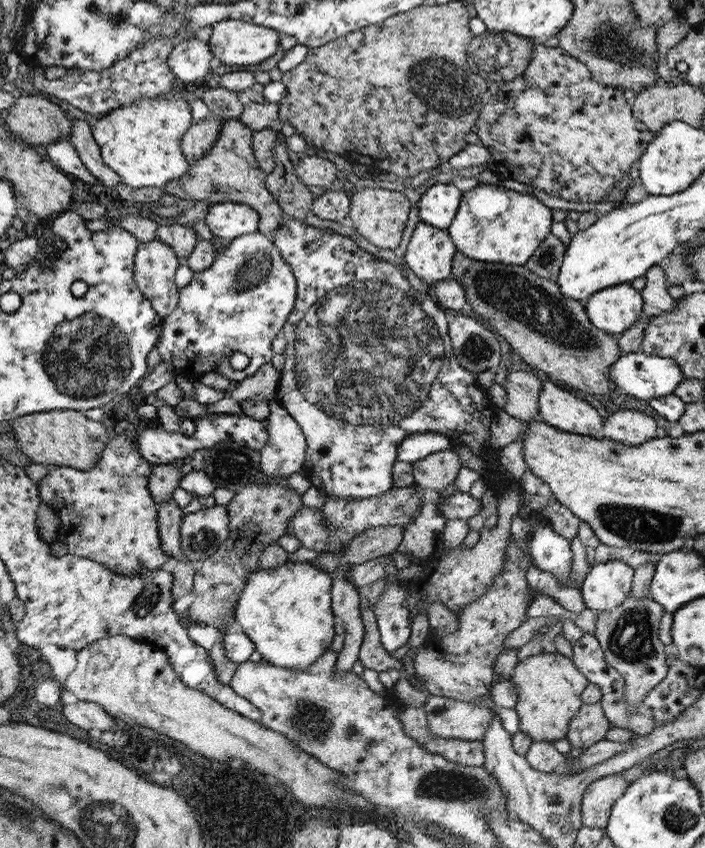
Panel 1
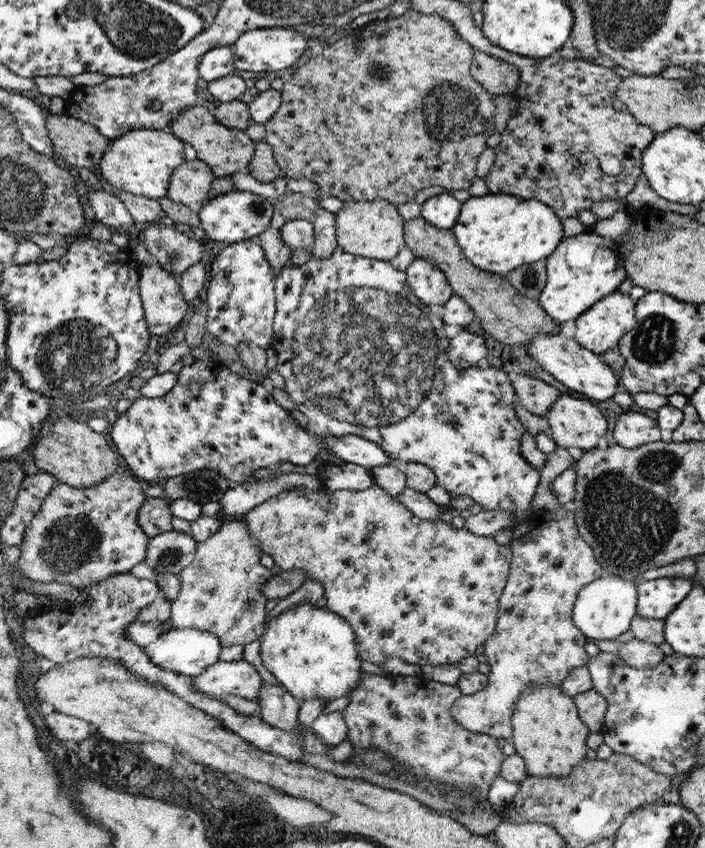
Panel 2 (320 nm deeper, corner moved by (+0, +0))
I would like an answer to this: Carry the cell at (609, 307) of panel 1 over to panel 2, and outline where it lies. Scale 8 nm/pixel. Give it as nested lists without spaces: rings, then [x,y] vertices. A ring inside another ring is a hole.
[[[614,291],[612,295],[593,304],[577,319],[574,340],[582,347],[602,356],[605,352],[618,346],[619,340],[633,330],[637,324],[636,300],[629,294]]]

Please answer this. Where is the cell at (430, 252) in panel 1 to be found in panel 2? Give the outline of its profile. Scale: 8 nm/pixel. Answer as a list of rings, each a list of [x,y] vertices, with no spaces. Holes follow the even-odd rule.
[[[415,257],[406,274],[408,274],[408,284],[425,304],[444,306],[453,295],[448,278],[437,265],[428,260]]]

